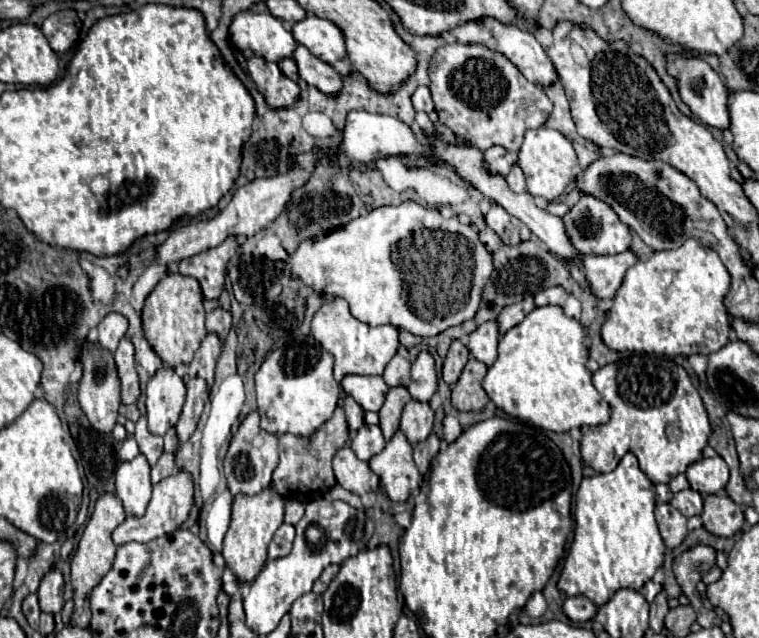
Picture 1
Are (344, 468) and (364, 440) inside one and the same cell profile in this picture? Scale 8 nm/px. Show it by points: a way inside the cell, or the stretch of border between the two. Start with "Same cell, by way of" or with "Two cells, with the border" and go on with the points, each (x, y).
Two cells, with the border (349, 443), (351, 449), (355, 452), (355, 455), (361, 461), (368, 462)

